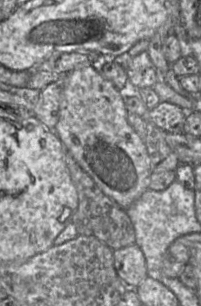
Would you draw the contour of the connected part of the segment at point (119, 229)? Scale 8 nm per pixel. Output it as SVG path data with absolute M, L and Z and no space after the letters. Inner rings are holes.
M63 144L65 162L78 193L78 207L72 222L80 236L93 236L113 250L135 244L135 230L126 209L105 195L95 181L81 168Z

